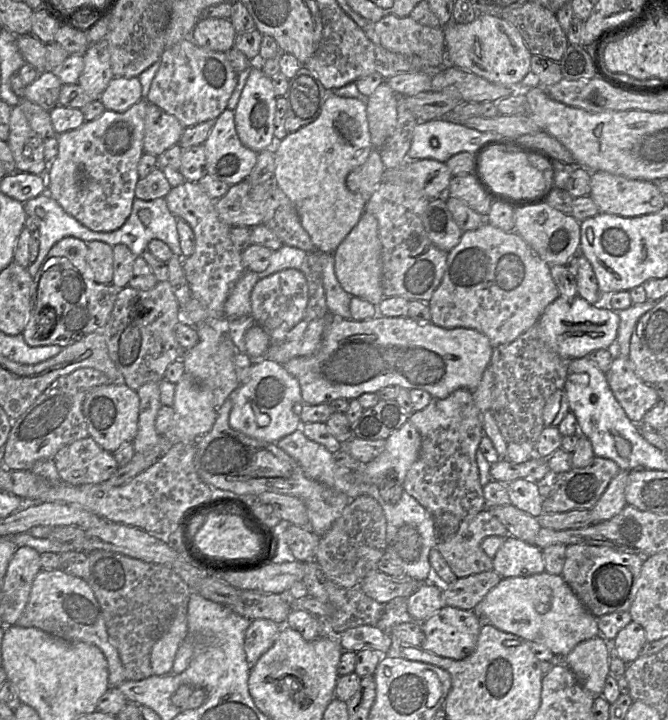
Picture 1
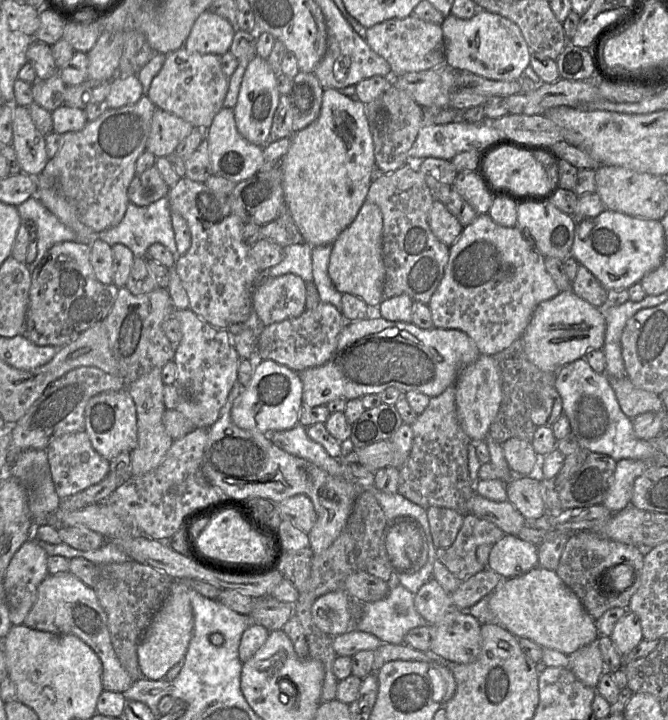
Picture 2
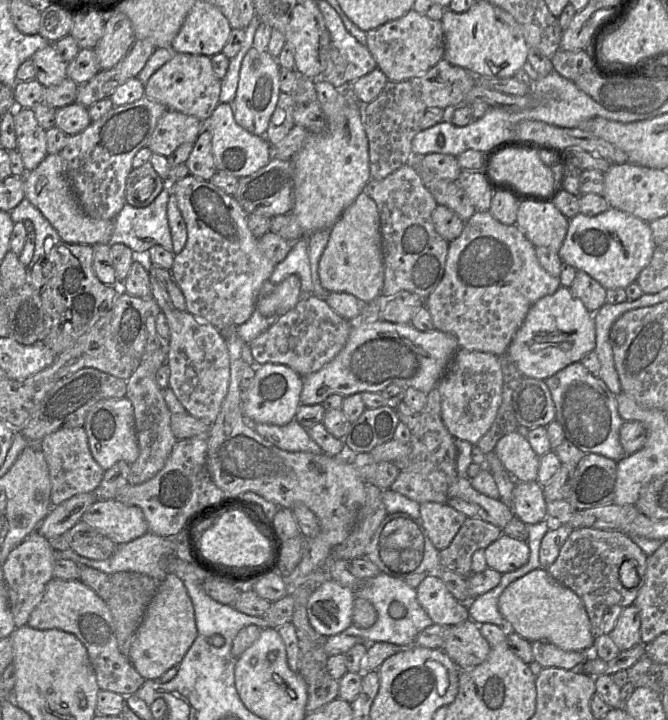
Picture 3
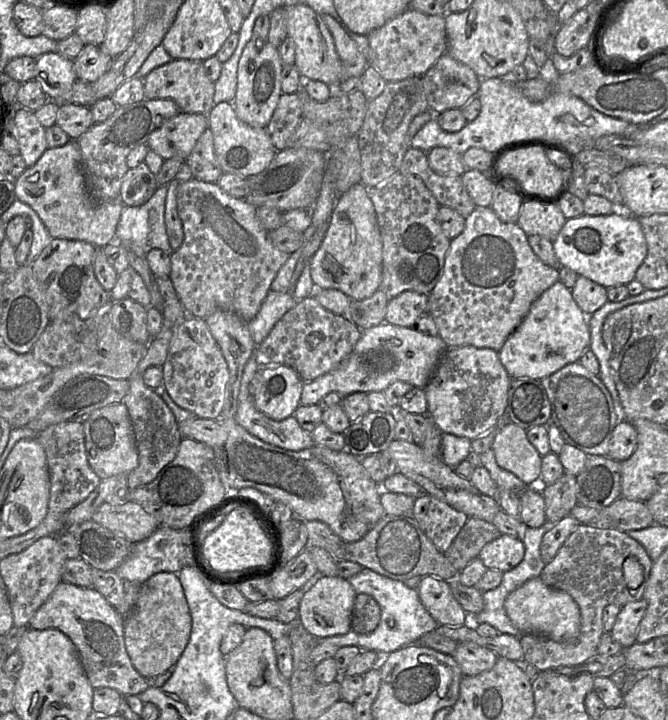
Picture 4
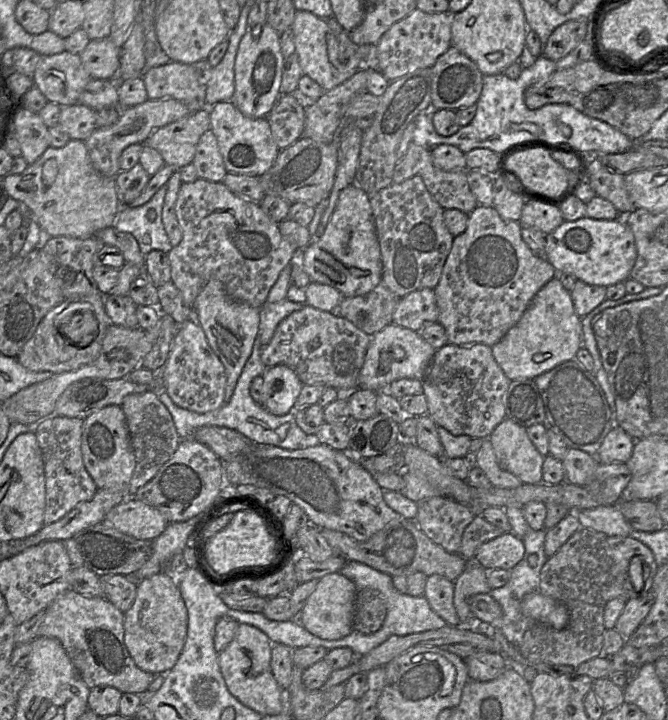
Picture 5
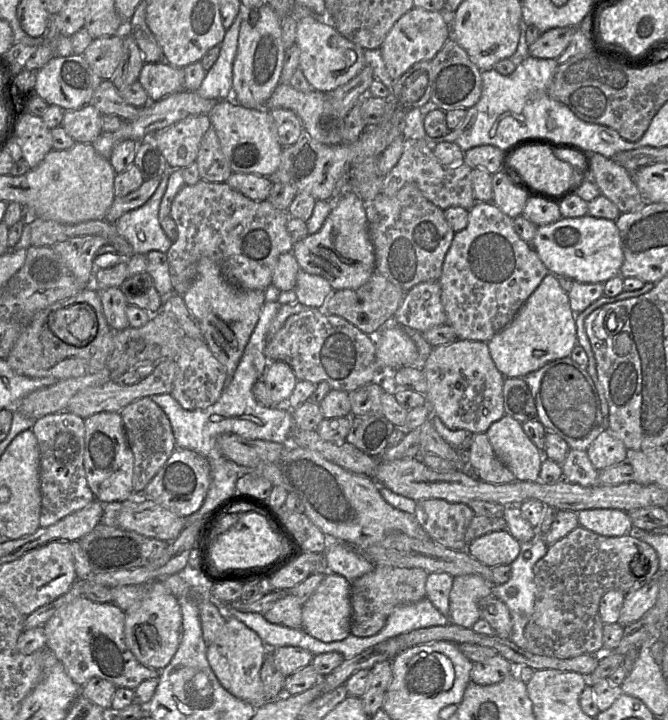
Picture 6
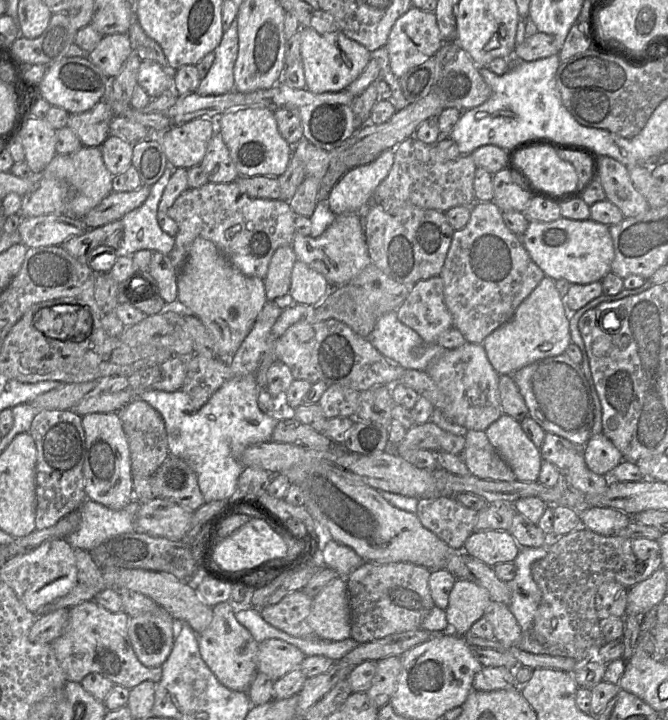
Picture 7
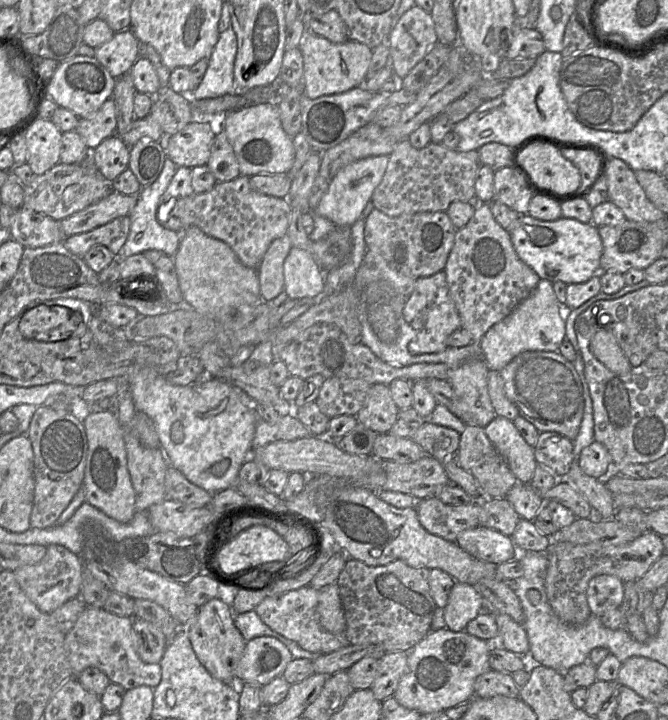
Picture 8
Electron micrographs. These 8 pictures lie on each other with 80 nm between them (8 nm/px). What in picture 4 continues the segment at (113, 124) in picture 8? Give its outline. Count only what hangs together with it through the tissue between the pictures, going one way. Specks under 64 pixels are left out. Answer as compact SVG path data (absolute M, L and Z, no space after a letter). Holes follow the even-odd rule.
M58 103L56 125L64 130L71 140L76 140L94 123L89 106L73 103Z

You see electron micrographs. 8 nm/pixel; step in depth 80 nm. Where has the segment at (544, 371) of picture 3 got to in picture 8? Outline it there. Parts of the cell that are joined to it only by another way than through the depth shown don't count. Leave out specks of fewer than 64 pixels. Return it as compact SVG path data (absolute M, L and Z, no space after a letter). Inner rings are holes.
M540 279L536 288L506 318L493 325L482 337L479 347L489 370L500 371L525 351L557 352L565 339L565 321L560 315L560 302L553 283Z

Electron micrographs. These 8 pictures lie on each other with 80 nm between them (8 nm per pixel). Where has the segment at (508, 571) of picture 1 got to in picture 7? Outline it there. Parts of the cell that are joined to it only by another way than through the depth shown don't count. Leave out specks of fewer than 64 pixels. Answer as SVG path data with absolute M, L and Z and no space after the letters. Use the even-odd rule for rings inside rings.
M474 531L465 541L463 551L494 567L497 564L514 562L520 546L509 531Z

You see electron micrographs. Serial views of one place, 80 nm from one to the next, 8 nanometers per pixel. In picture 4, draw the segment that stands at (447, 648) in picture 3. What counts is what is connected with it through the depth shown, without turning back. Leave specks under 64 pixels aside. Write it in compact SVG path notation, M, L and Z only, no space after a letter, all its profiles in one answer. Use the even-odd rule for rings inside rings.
M472 642L458 643L451 656L464 676L475 676L491 670L499 658L493 651Z

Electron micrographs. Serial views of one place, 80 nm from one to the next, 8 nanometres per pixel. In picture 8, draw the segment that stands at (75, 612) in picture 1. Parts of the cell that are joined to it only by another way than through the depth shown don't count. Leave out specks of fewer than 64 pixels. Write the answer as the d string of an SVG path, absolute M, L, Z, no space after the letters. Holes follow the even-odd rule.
M86 605L64 640L73 677L78 677L88 667L96 667L108 676L110 682L121 685L125 690L142 685L157 687L161 681L161 666L141 660L135 648L132 627L131 617L121 617L103 608Z

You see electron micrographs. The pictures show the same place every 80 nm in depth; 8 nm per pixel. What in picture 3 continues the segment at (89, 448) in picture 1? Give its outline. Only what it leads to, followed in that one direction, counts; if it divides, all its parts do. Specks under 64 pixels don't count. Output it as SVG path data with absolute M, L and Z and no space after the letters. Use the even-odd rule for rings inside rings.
M84 427L61 428L45 436L39 445L49 470L52 507L75 495L94 492L99 486L105 470L94 460L90 452Z

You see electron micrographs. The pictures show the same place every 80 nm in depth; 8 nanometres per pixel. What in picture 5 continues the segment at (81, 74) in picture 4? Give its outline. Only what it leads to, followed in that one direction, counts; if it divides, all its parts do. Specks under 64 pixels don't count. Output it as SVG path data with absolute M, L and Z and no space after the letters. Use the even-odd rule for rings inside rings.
M109 38L90 40L79 54L83 67L91 79L111 79L118 75L120 51Z

